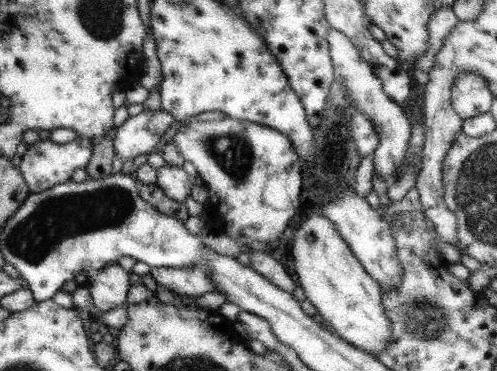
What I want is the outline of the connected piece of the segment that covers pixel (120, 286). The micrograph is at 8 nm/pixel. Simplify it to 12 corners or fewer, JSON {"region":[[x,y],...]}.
{"region":[[110,263],[88,282],[100,312],[126,305],[130,274]]}

